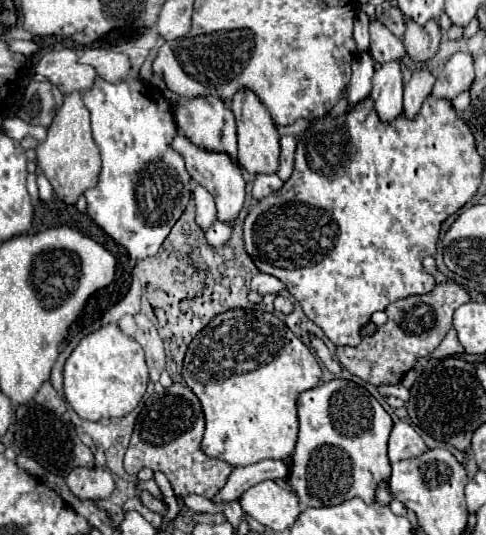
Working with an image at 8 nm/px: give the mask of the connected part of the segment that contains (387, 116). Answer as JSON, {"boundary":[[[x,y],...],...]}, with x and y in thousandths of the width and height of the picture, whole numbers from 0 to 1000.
{"boundary":[[[796,116],[772,131],[759,179],[784,228],[809,228],[829,209],[829,135],[817,116]]]}

